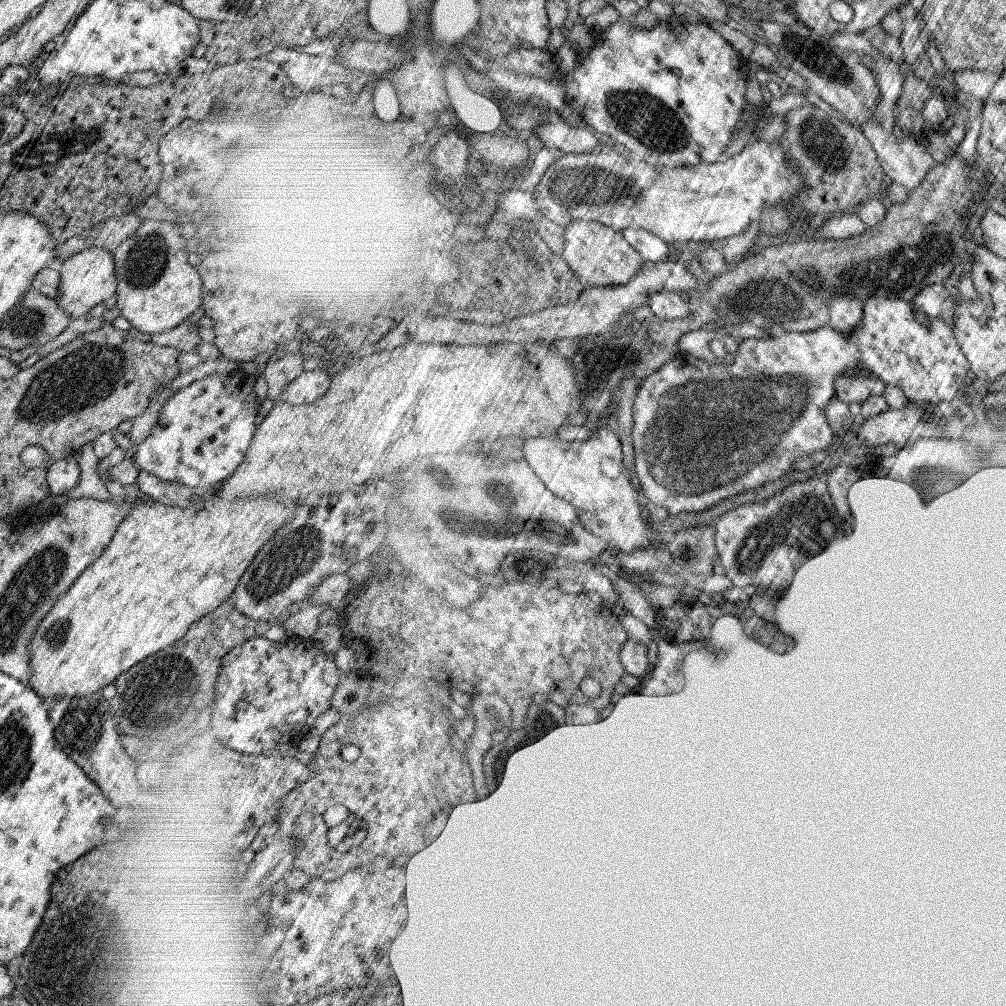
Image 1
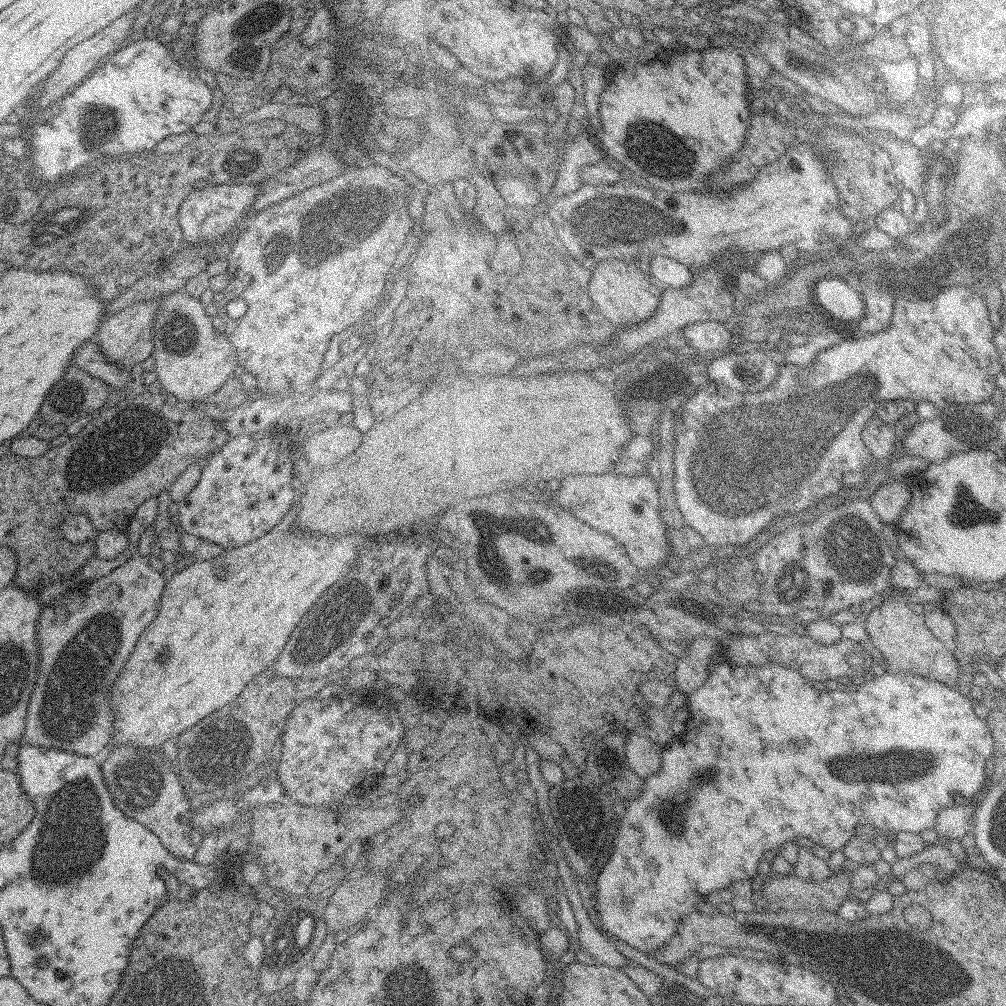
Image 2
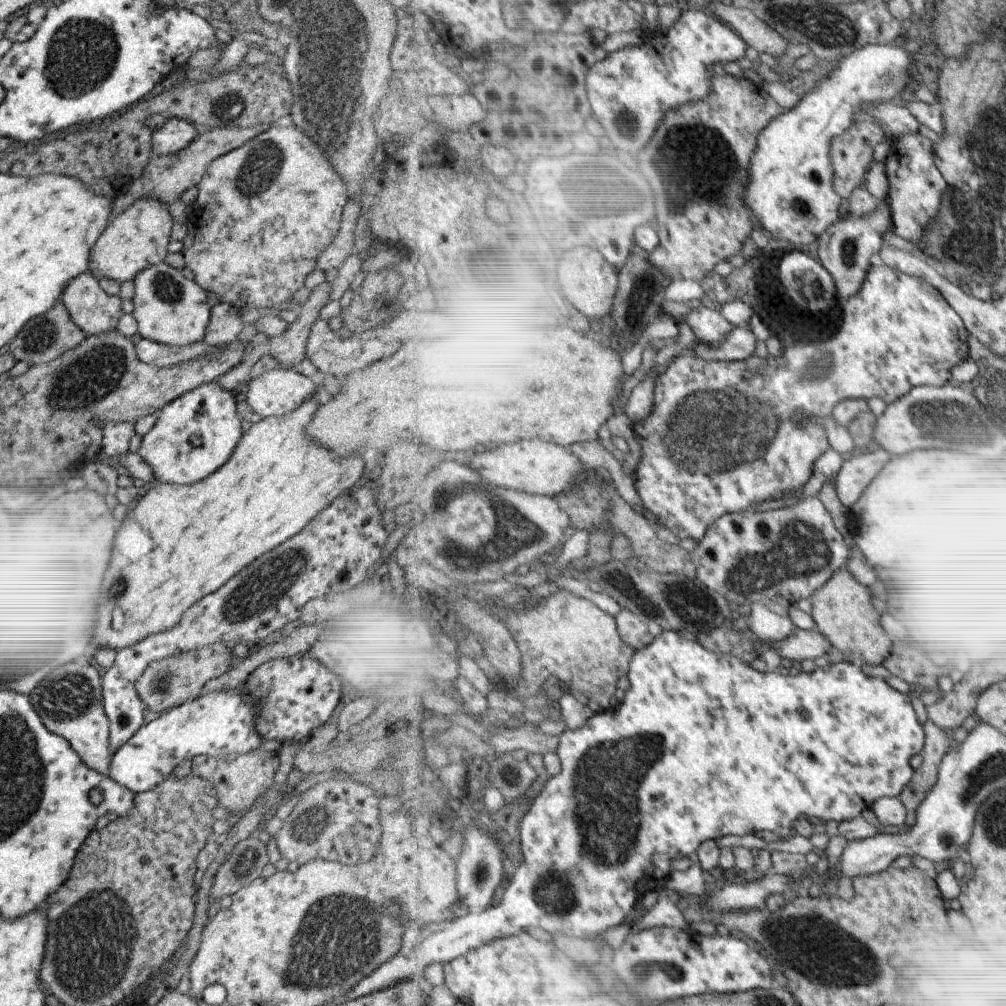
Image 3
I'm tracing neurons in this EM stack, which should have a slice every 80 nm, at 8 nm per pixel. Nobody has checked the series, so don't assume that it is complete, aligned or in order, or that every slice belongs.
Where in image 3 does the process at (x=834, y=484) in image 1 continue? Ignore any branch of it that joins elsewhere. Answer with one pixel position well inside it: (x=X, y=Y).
(x=858, y=473)

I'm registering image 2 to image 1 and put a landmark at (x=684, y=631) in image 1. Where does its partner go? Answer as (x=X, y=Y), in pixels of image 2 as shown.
(x=737, y=656)

